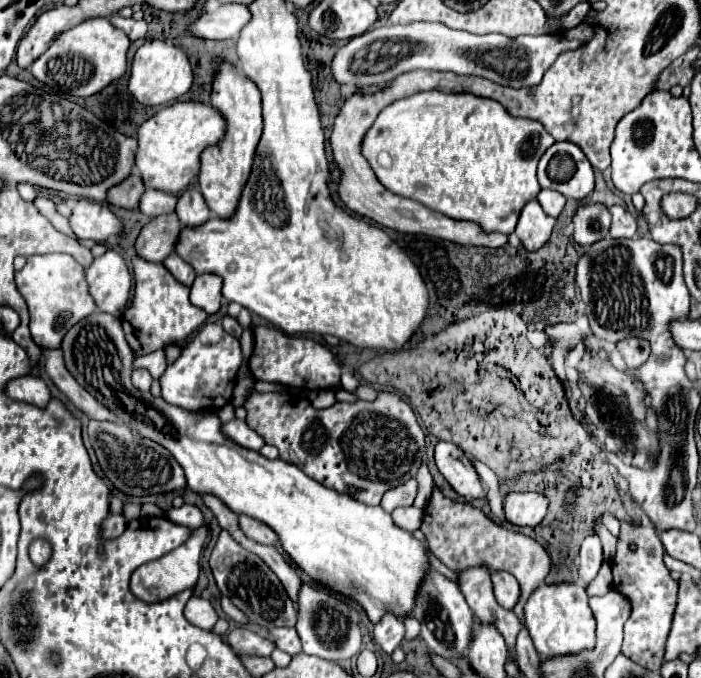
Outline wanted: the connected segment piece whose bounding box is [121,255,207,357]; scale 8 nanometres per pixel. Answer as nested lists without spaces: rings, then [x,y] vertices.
[[[133,255],[133,275],[135,275],[133,303],[129,309],[125,309],[121,321],[127,343],[131,345],[135,357],[165,349],[167,345],[173,343],[181,343],[205,323],[207,313],[191,305],[189,287],[177,283],[177,279],[169,275],[169,271],[161,263],[149,263]]]

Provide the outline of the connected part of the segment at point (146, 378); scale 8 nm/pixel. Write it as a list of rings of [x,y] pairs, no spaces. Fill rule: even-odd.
[[[141,369],[141,371],[133,371],[133,385],[137,391],[149,391],[151,387],[151,375]]]

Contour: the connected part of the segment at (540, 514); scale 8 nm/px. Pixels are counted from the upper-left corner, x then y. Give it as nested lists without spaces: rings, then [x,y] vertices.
[[[511,493],[505,499],[507,521],[517,527],[535,527],[543,521],[547,513],[549,499],[543,493]]]

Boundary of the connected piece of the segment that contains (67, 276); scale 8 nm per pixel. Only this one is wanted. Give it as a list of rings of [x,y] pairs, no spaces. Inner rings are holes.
[[[31,255],[27,265],[15,273],[15,283],[19,293],[25,297],[31,313],[31,335],[39,347],[59,349],[65,333],[81,319],[95,311],[93,297],[83,275],[83,267],[69,255]]]

